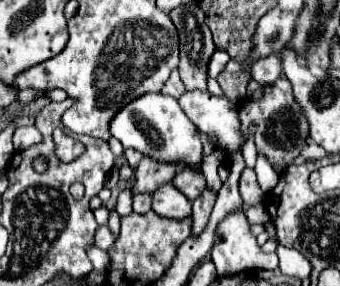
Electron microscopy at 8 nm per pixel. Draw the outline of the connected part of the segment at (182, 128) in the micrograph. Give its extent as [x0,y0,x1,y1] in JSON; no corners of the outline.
[111,93,203,171]

